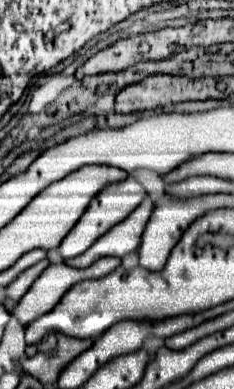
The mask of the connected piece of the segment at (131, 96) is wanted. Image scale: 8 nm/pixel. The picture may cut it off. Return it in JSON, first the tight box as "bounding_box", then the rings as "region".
{"bounding_box":[115,76,217,112],"region":[[[147,76],[143,82],[121,90],[115,98],[115,112],[143,112],[185,100],[215,98],[217,80],[185,80],[181,76]]]}

